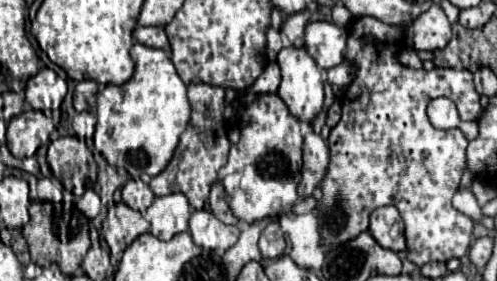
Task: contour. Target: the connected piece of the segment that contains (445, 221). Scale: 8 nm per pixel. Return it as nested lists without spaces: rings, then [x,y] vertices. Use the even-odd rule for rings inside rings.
[[[373,17],[355,19],[345,57],[355,63],[357,77],[347,87],[343,95],[343,115],[335,129],[329,135],[331,161],[327,175],[321,183],[319,199],[319,231],[327,241],[327,249],[335,249],[349,239],[357,237],[361,231],[369,229],[369,215],[381,205],[395,205],[405,223],[405,241],[407,241],[407,259],[415,265],[425,265],[431,261],[447,263],[449,259],[461,259],[471,245],[473,221],[465,213],[453,209],[451,197],[459,189],[461,175],[465,171],[465,149],[467,139],[461,129],[439,131],[429,125],[427,103],[435,97],[449,97],[459,111],[461,121],[475,121],[481,113],[479,93],[473,87],[471,71],[457,69],[409,69],[403,67],[395,53],[403,39],[403,29],[385,25]]]

